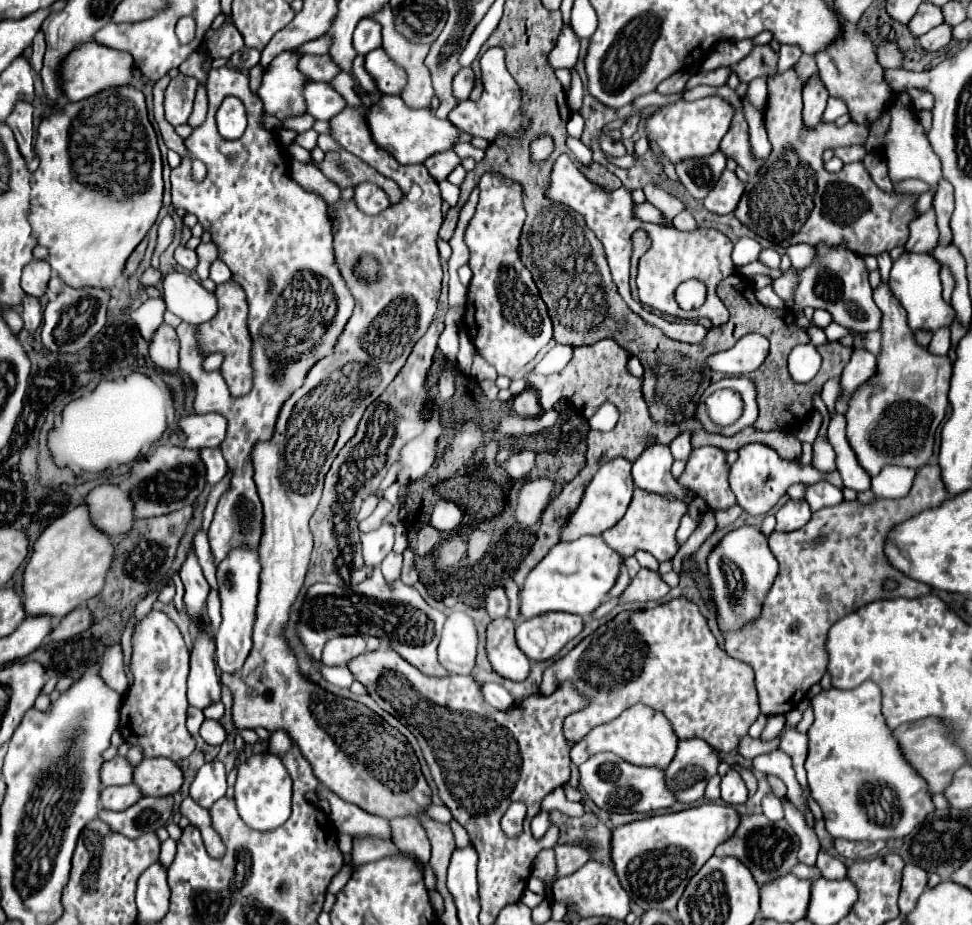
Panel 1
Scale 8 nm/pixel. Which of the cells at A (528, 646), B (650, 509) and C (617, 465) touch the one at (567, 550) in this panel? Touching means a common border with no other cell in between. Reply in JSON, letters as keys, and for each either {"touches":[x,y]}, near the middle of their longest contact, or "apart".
{"A":{"touches":[557,611]},"B":{"touches":[611,547]},"C":{"touches":[582,536]}}

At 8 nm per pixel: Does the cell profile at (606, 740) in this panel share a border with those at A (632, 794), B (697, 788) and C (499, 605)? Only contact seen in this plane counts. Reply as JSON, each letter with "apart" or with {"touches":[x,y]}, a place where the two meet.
{"A":{"touches":[622,759]},"B":{"touches":[674,755]},"C":"apart"}

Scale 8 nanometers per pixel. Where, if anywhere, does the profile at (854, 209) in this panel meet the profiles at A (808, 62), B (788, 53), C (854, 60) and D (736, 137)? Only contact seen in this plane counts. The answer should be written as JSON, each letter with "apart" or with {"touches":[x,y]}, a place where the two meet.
{"A":{"touches":[798,74]},"B":{"touches":[777,65]},"C":{"touches":[860,124]},"D":{"touches":[758,170]}}

